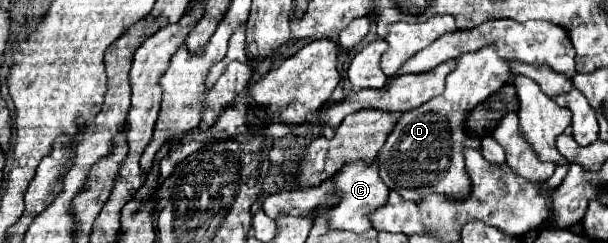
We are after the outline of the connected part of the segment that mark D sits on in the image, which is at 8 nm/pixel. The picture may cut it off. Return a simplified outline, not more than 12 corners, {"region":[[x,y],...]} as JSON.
{"region":[[494,47],[406,111],[378,155],[386,187],[468,199],[464,115],[508,79]]}

